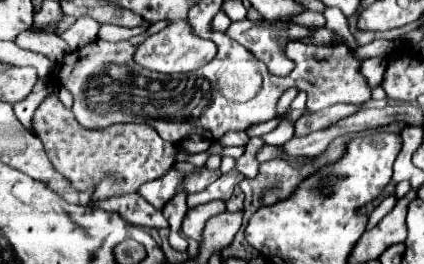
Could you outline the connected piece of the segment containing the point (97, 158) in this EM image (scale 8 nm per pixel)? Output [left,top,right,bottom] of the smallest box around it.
[33,95,175,201]

